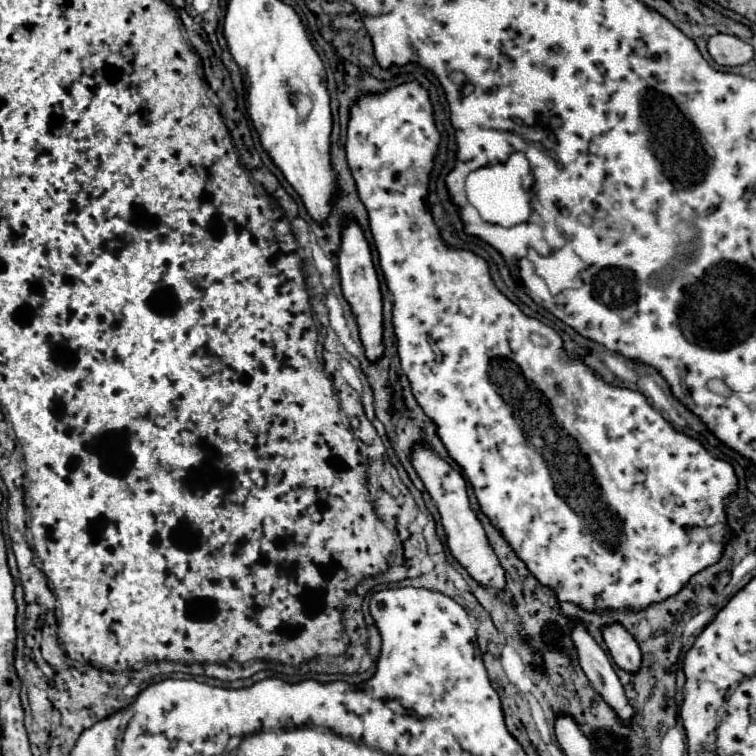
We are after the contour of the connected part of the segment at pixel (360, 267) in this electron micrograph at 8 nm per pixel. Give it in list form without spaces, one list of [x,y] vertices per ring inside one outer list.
[[[351,220],[343,232],[337,270],[341,276],[343,296],[349,302],[349,306],[357,318],[359,336],[361,336],[363,348],[365,348],[365,356],[373,364],[383,356],[383,350],[385,350],[383,348],[383,304],[381,304],[379,280],[377,280],[377,272],[375,272],[375,266],[371,260],[369,244],[367,244],[367,240],[365,240],[365,236],[363,236],[363,232],[355,220]]]

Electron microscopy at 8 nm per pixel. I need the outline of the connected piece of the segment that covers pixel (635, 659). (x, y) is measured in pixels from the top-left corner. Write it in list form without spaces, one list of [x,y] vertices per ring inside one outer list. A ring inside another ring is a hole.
[[[613,624],[603,628],[603,640],[609,648],[609,654],[613,658],[613,662],[629,672],[635,674],[641,668],[641,650],[635,642],[635,638],[621,626],[621,624]]]

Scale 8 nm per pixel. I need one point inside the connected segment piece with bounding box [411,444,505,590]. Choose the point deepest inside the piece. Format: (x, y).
(466, 539)

